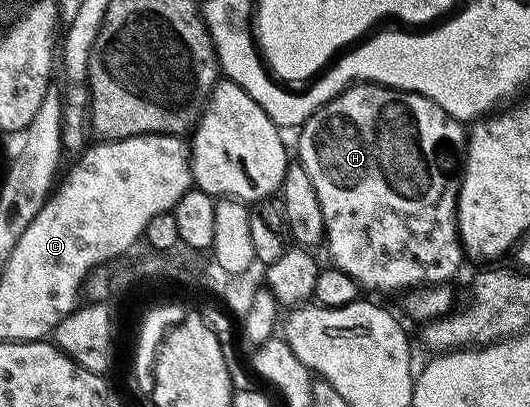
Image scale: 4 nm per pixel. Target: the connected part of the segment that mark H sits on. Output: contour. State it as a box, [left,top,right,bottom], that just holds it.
[299,82,466,294]

